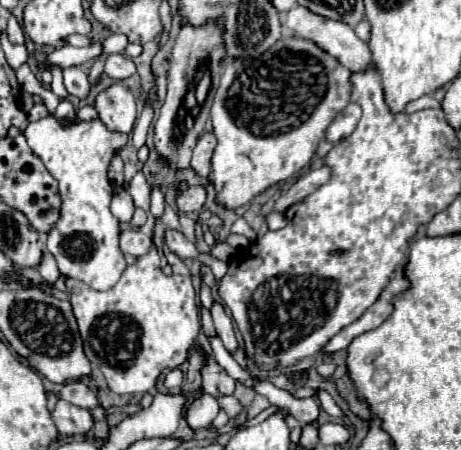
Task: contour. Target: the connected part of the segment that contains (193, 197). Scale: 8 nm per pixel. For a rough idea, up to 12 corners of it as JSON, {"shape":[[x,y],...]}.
{"shape":[[202,186],[178,196],[180,212],[198,212],[206,200]]}

